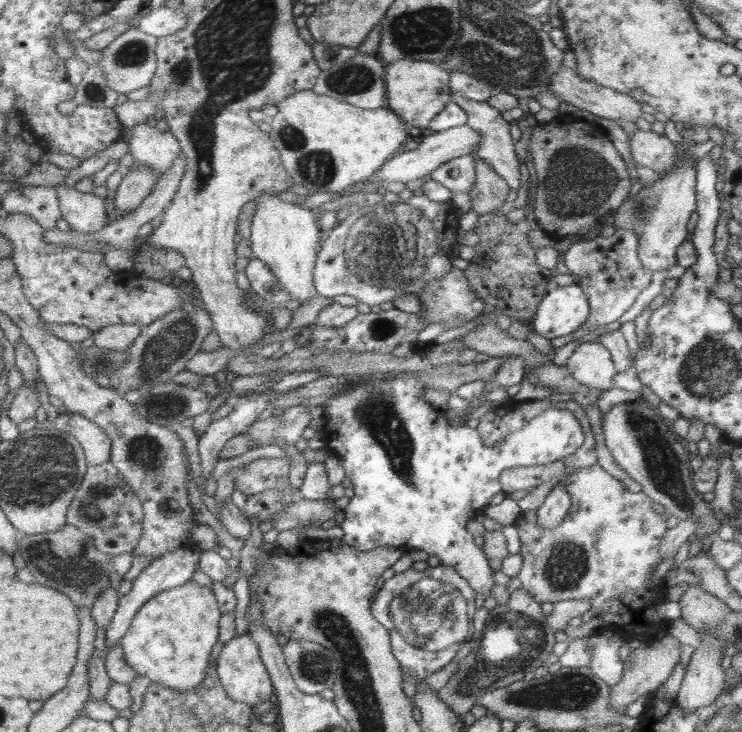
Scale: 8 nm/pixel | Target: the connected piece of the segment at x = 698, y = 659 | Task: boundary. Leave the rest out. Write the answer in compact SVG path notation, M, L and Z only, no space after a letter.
M704 634L702 639L704 646L695 648L674 700L682 708L682 716L690 716L700 708L710 706L724 691L726 676L721 666L721 641L712 634Z

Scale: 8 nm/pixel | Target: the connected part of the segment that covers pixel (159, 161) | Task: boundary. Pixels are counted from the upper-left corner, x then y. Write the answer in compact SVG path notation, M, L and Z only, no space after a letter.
M147 122L132 129L130 149L135 161L148 164L161 176L172 172L183 153L180 139L171 130L162 132L156 125L148 126Z

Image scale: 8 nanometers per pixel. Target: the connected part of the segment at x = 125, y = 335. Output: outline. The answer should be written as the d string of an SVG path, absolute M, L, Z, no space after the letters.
M111 324L94 334L95 344L108 350L128 351L142 333L139 324Z

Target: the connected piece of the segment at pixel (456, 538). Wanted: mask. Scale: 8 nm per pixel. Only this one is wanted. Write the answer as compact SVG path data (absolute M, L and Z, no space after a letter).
M400 372L395 373L395 376L360 376L353 380L353 384L349 386L349 390L331 398L324 406L324 416L327 418L327 423L324 426L323 438L330 450L334 450L338 456L343 460L345 469L347 470L347 477L351 479L354 484L355 495L352 498L348 508L346 509L346 518L340 525L344 530L344 541L353 548L363 550L364 552L380 548L382 546L393 546L408 552L411 549L425 550L430 555L438 556L442 564L446 566L453 566L460 574L467 578L478 595L483 598L488 598L496 586L496 574L491 565L491 559L488 558L487 551L480 548L474 540L475 535L468 530L468 522L471 518L476 518L479 513L484 513L486 508L492 504L492 498L506 492L503 487L502 476L508 469L516 468L518 466L542 466L544 463L550 464L557 460L562 460L568 456L576 454L584 443L587 441L587 435L584 434L583 426L580 424L580 419L571 410L561 409L560 407L551 408L543 412L539 417L536 417L527 429L520 430L510 436L508 440L500 442L496 446L488 446L484 443L483 436L480 434L478 428L472 428L464 424L463 426L452 426L452 418L448 418L448 409L442 410L440 406L432 406L418 398L420 389L425 388L426 384L421 379L417 372Z

